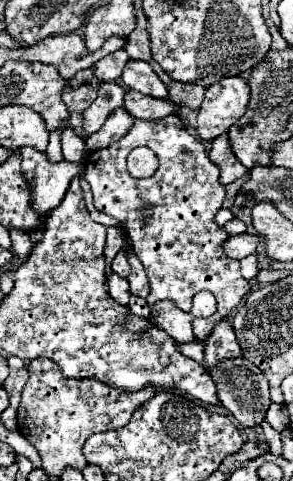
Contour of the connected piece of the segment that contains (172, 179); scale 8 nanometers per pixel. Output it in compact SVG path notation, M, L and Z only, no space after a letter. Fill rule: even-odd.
M177 114L165 116L157 122L135 120L133 128L119 142L87 156L85 180L91 184L95 208L117 218L123 224L123 228L127 230L133 254L141 260L141 264L147 272L147 278L149 278L149 296L147 296L149 308L155 308L155 304L159 300L171 300L177 308L181 308L183 312L189 312L191 300L199 290L209 290L217 298L217 312L213 316L193 320L193 332L195 332L197 340L203 340L205 336L209 336L209 332L213 330L213 324L221 316L227 316L231 312L231 308L235 308L239 304L239 300L251 290L251 286L249 286L249 280L245 280L241 276L239 262L231 260L221 250L221 244L223 244L223 240L227 240L229 234L221 226L217 226L213 218L215 218L215 212L221 208L221 202L225 198L225 188L219 182L219 168L211 162L205 144L199 138L195 138L193 134L189 134L189 130L183 126L183 122L179 120ZM135 146L149 146L157 154L159 168L151 178L139 180L139 178L131 178L127 174L125 158L127 158L129 150ZM147 208L151 210L151 216L143 214Z

